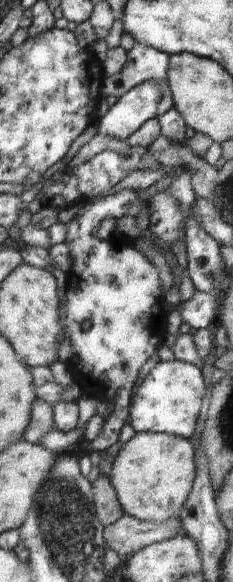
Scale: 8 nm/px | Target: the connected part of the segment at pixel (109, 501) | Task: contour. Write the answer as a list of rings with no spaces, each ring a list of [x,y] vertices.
[[[99,476],[94,482],[94,490],[97,516],[101,519],[101,522],[109,528],[109,526],[115,524],[117,520],[123,518],[123,503],[109,476]]]

